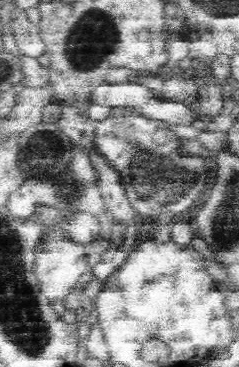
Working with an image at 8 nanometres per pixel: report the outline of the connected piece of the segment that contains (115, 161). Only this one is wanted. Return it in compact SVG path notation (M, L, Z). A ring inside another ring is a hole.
M112 108L109 117L96 122L94 129L94 149L106 163L118 172L120 183L134 212L141 222L151 224L151 219L161 213L170 213L170 217L178 217L193 207L206 185L206 160L202 153L182 153L182 137L174 133L162 121L150 120L134 113L130 108Z

